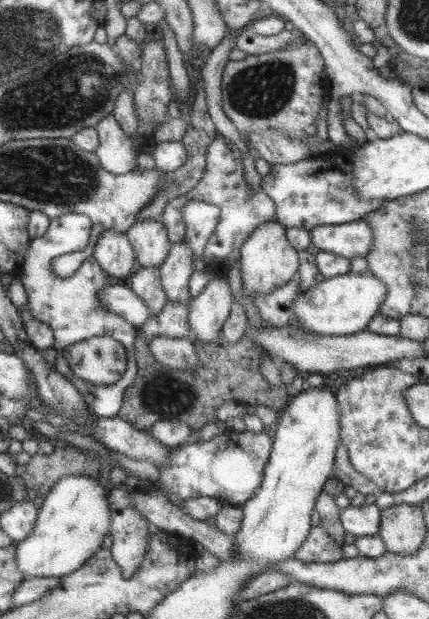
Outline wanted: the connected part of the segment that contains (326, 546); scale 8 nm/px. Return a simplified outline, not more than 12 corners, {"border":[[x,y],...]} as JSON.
{"border":[[322,524],[313,526],[295,558],[306,563],[342,560],[342,547]]}

